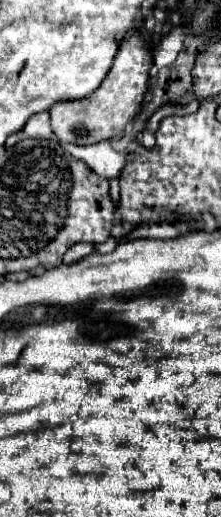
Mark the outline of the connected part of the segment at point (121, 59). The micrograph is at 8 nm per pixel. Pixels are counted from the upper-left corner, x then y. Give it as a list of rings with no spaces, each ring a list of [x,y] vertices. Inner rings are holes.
[[[137,30],[121,42],[121,48],[115,56],[115,64],[111,66],[103,84],[91,96],[73,102],[59,102],[55,104],[55,108],[49,110],[55,136],[61,142],[71,142],[79,146],[115,138],[125,128],[129,118],[139,110],[139,104],[149,84],[149,68],[151,52],[145,48],[145,38]]]

